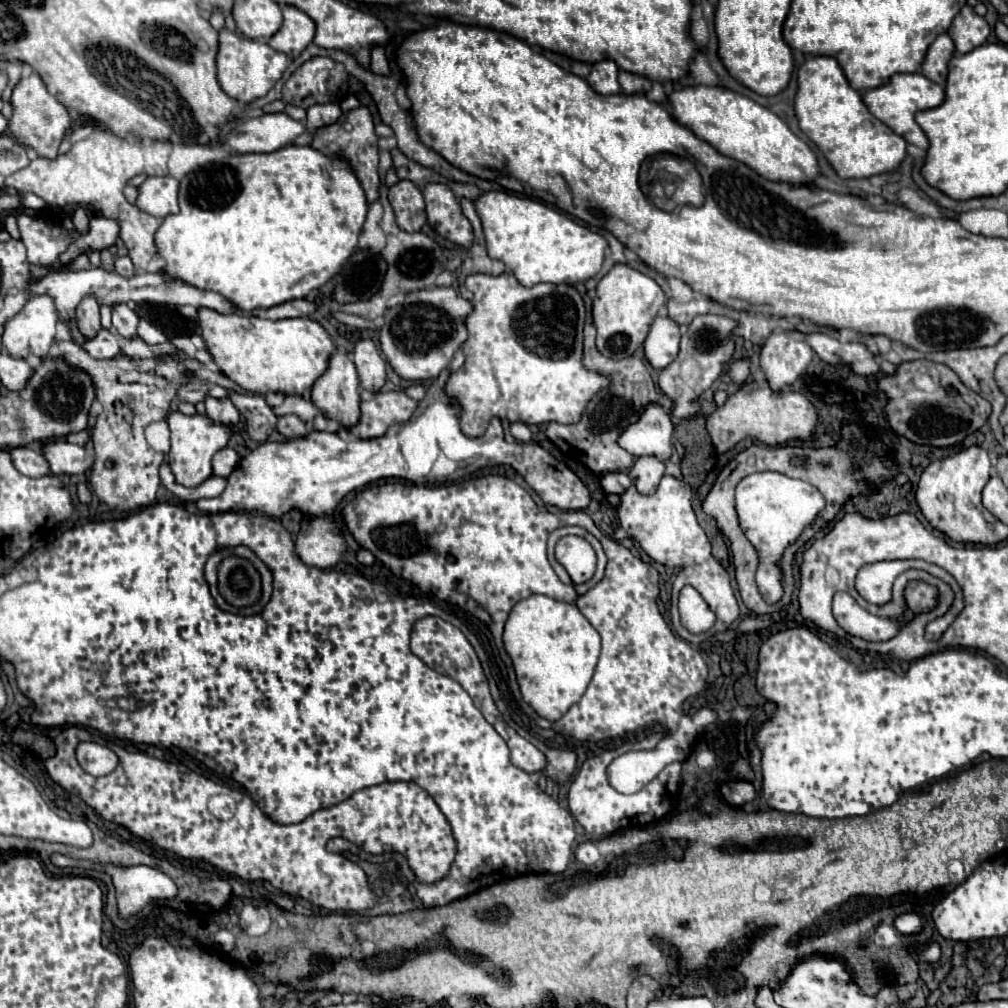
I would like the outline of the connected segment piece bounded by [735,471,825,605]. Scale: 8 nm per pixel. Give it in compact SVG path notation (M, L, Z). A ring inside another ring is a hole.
M759 471L747 475L735 493L735 507L739 515L739 525L745 537L759 553L757 567L757 585L767 603L779 603L783 597L783 581L781 581L781 559L785 549L801 537L807 525L811 525L821 511L825 509L825 499L821 491L801 479L791 479L783 473L775 471Z

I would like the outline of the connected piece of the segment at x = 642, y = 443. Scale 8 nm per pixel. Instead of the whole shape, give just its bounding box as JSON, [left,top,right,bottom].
[617,403,671,461]

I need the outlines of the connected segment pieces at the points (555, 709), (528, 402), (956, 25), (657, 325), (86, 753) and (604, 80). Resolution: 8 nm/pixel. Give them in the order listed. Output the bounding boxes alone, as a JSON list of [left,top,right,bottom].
[[503,597,601,721],[445,273,611,437],[949,5,991,53],[645,317,681,369],[77,743,117,777],[587,61,619,93]]

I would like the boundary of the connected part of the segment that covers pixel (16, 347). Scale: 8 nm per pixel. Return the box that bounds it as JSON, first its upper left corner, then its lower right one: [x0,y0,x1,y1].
[3,295,55,357]

